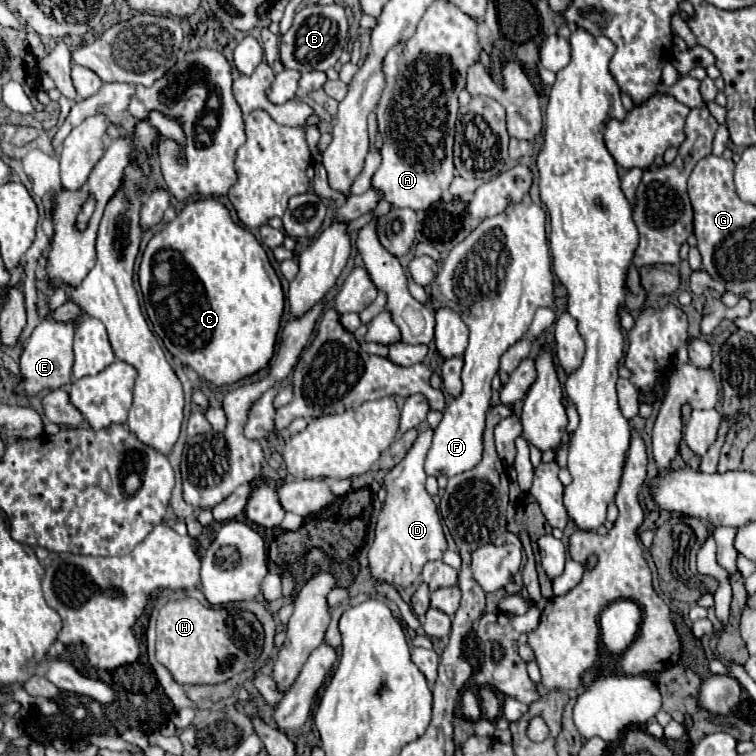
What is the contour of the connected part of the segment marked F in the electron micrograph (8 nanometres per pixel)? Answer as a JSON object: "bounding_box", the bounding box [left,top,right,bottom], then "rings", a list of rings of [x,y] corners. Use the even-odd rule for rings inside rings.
{"bounding_box":[424,198,554,478],"rings":[[[530,198],[510,204],[504,212],[492,218],[484,218],[458,246],[452,248],[452,252],[444,260],[436,280],[432,282],[430,304],[434,310],[438,310],[438,306],[450,306],[452,310],[458,310],[470,328],[470,342],[464,352],[464,370],[462,370],[464,390],[456,400],[452,400],[446,406],[444,418],[434,430],[434,440],[428,450],[426,468],[424,468],[428,476],[442,474],[450,478],[460,472],[472,470],[482,460],[484,418],[490,408],[490,396],[492,396],[490,380],[498,372],[500,356],[528,332],[534,312],[542,306],[554,308],[552,282],[554,282],[554,276],[552,276],[552,266],[550,266],[550,250],[546,242],[546,214]]]}

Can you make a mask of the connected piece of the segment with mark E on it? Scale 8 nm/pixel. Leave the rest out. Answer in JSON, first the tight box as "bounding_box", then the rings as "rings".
{"bounding_box":[18,288,76,396],"rings":[[[56,288],[56,292],[50,298],[48,314],[42,318],[42,322],[34,328],[30,342],[24,348],[24,354],[20,358],[20,372],[22,382],[18,386],[18,392],[26,396],[36,396],[42,388],[70,388],[72,382],[72,338],[76,330],[76,322],[58,322],[54,320],[54,310],[62,304],[66,304],[68,296],[64,288]]]}

